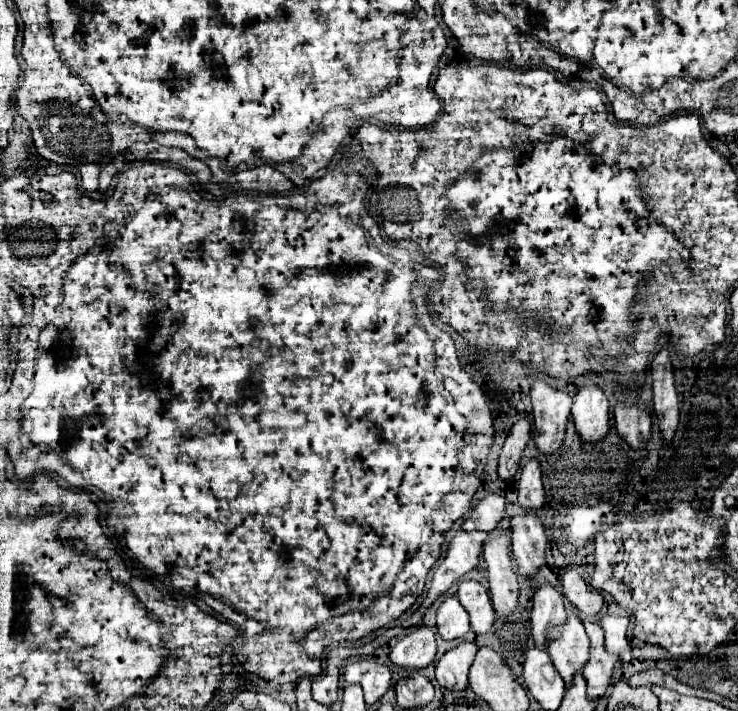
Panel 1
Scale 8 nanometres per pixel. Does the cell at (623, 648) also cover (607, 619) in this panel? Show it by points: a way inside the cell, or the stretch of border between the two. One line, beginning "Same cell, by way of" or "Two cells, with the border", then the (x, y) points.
Same cell, by way of (615, 634)

